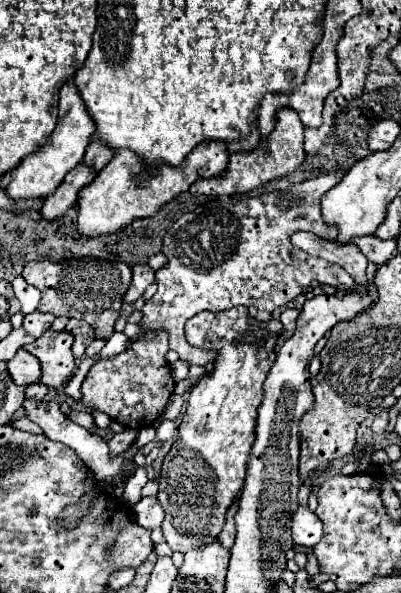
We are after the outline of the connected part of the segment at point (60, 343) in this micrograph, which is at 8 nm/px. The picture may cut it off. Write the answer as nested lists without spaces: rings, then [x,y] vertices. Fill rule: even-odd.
[[[49,328],[35,342],[25,346],[25,350],[41,362],[41,384],[59,390],[69,382],[75,368],[71,344],[73,336],[69,332],[55,332]]]

